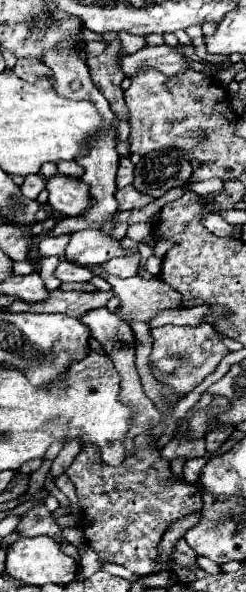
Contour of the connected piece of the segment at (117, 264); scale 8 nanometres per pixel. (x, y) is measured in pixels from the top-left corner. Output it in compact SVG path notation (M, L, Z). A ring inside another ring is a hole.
M128 236L120 240L120 244L124 246L124 250L130 250L130 254L120 256L120 258L112 258L104 264L104 270L108 270L108 274L116 274L120 278L128 278L132 274L136 274L138 262L140 262L140 254L138 254L138 242L130 240Z

